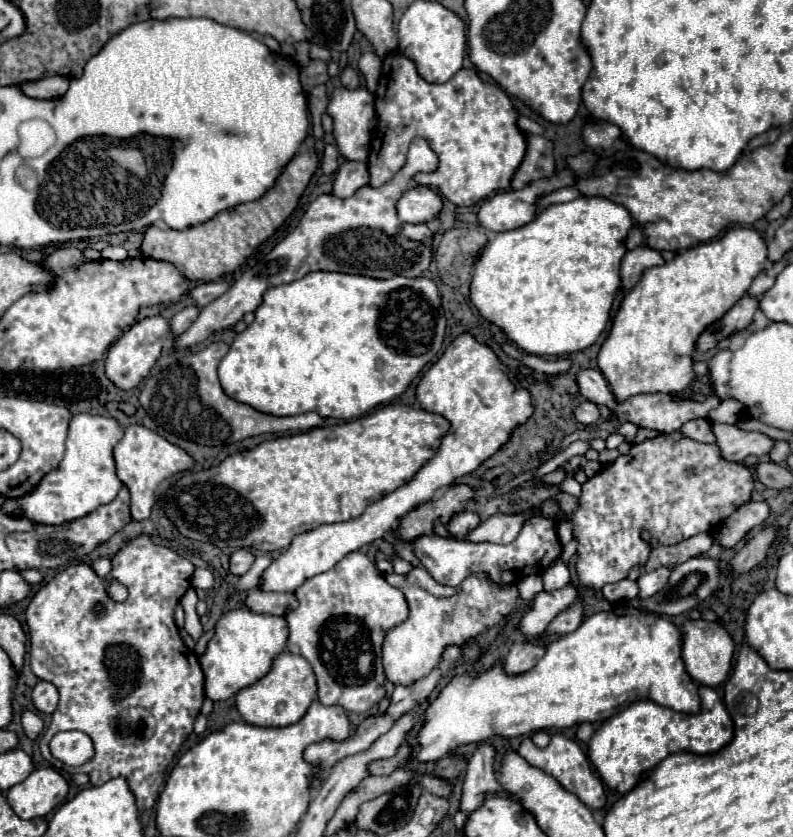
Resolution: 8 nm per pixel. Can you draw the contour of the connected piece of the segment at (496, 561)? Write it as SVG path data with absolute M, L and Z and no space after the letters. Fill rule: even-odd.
M539 516L531 524L523 526L523 532L511 544L467 544L461 540L439 540L435 534L423 534L411 542L413 554L419 558L423 568L443 586L459 586L471 572L487 572L497 584L517 584L529 574L543 574L549 564L561 556L561 544L557 540L555 520Z

